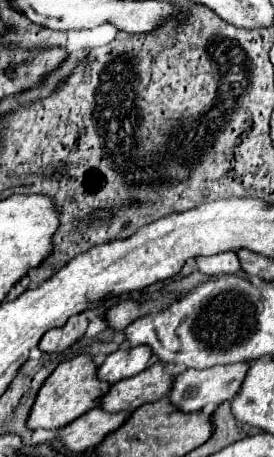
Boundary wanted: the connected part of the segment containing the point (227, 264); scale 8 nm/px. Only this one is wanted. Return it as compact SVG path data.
M234 251L210 255L210 257L198 257L196 261L198 261L198 269L204 275L210 275L210 277L232 275L232 273L236 273L240 269L240 261L238 261Z

